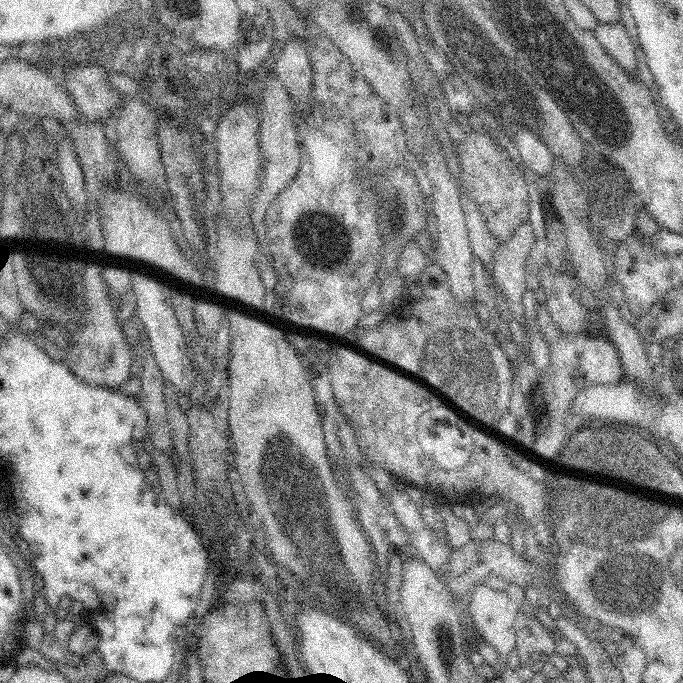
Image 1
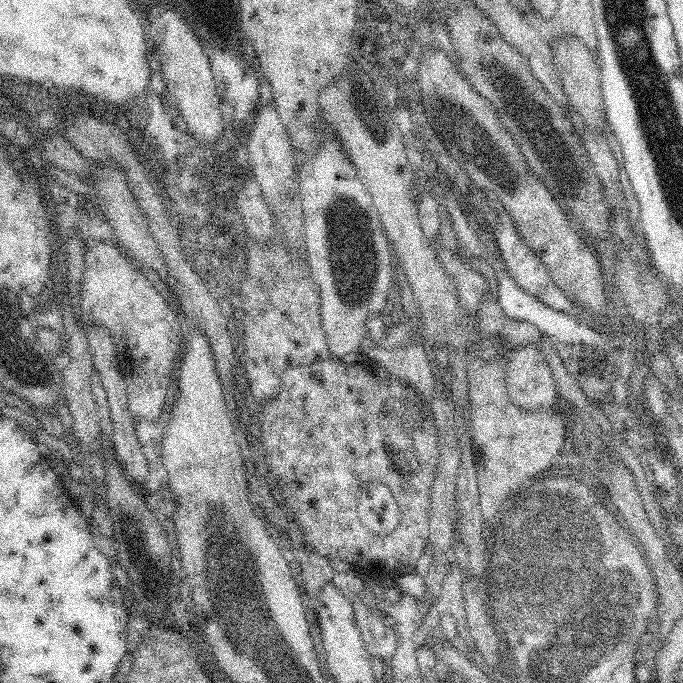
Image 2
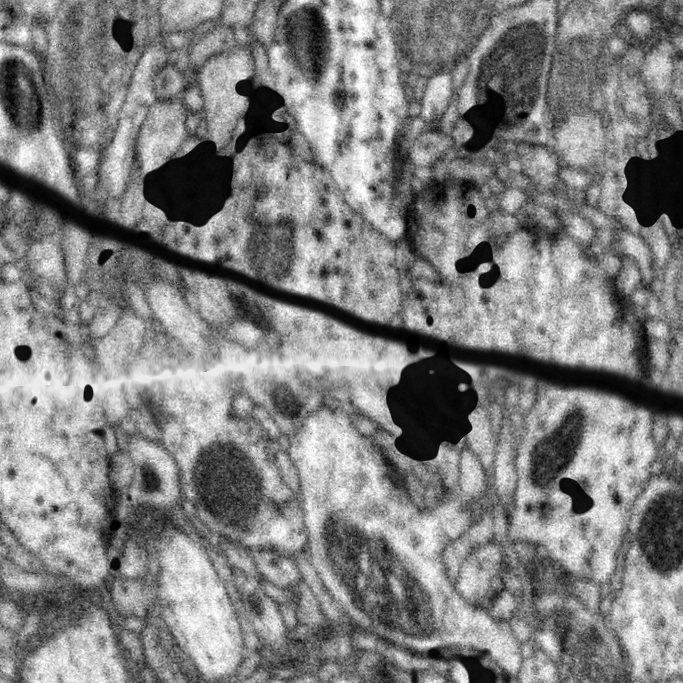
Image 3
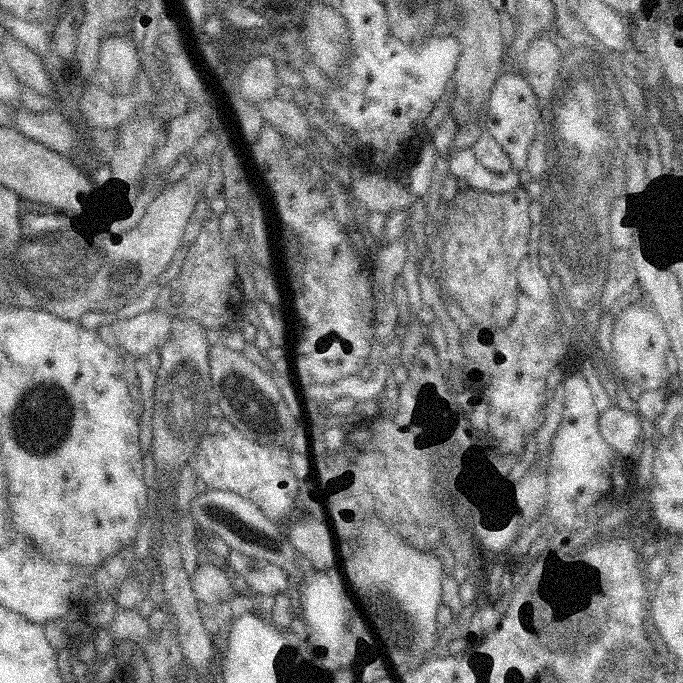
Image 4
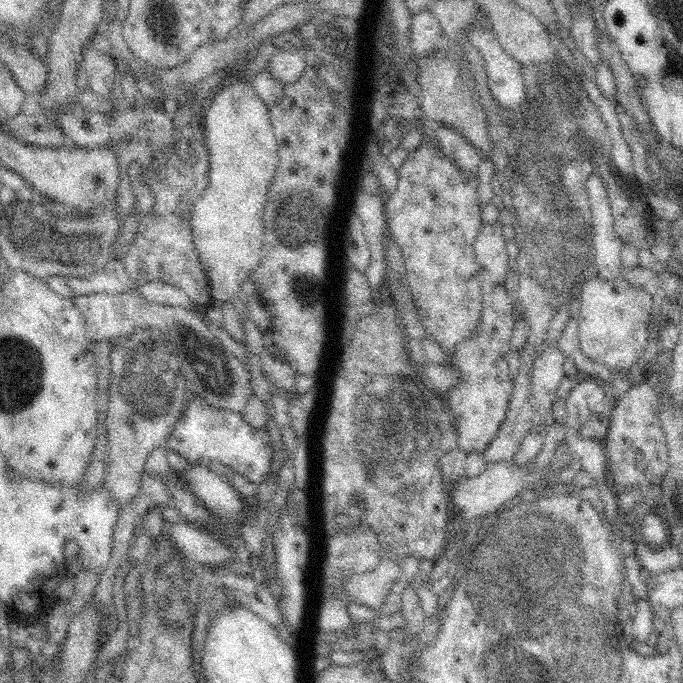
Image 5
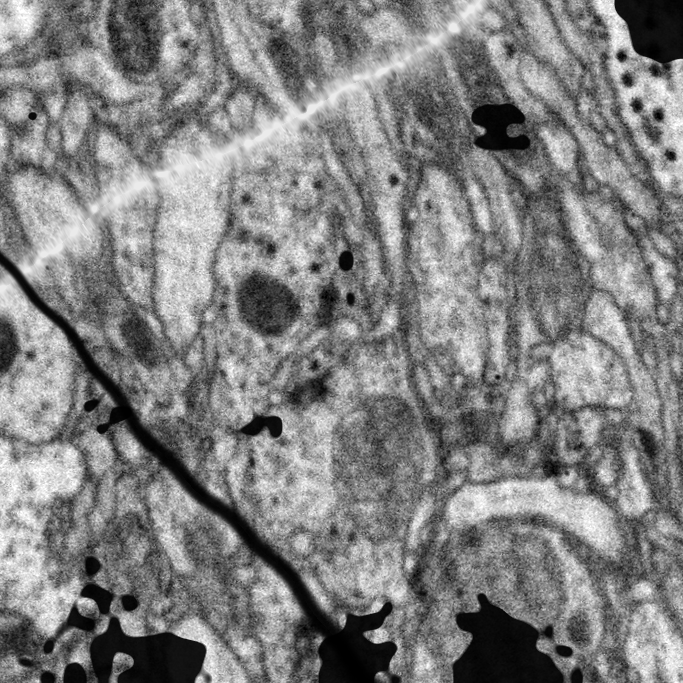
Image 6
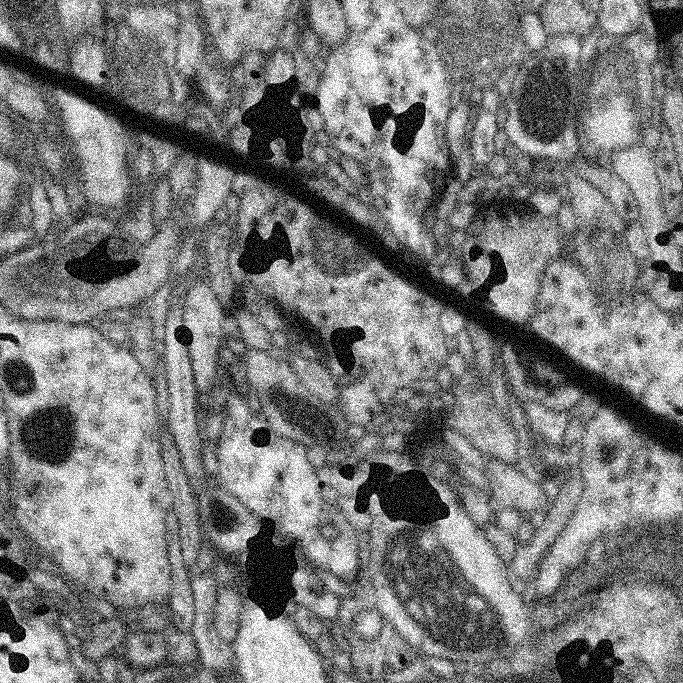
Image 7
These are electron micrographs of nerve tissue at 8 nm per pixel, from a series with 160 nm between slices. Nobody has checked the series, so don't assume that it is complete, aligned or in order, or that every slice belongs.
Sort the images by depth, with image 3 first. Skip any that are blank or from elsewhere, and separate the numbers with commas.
3, 7, 4, 5, 6, 1, 2

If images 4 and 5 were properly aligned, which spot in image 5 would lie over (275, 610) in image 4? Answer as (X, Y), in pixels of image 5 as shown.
(248, 586)

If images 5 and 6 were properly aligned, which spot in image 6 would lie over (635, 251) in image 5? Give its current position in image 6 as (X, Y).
(628, 291)

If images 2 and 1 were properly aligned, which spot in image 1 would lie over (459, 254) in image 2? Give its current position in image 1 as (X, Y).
(498, 197)

